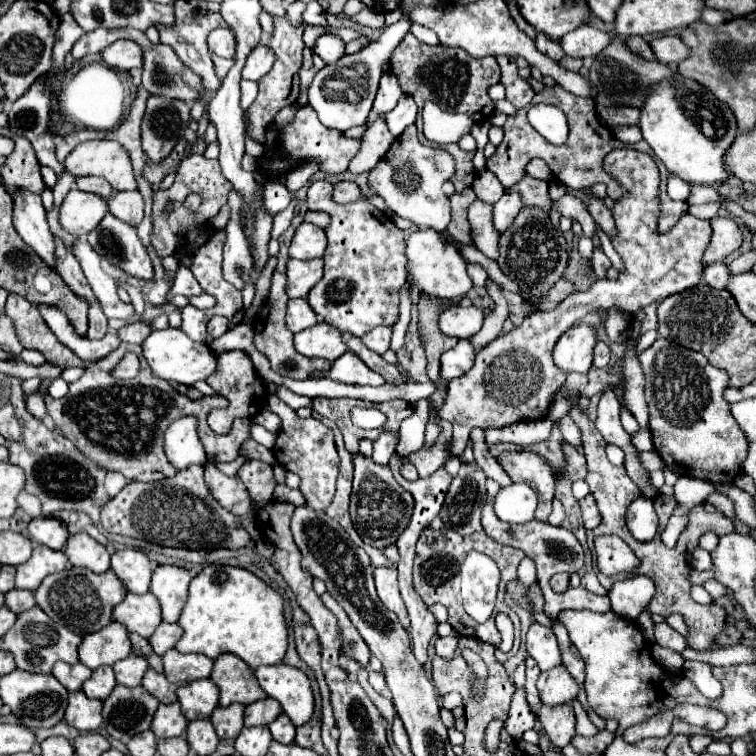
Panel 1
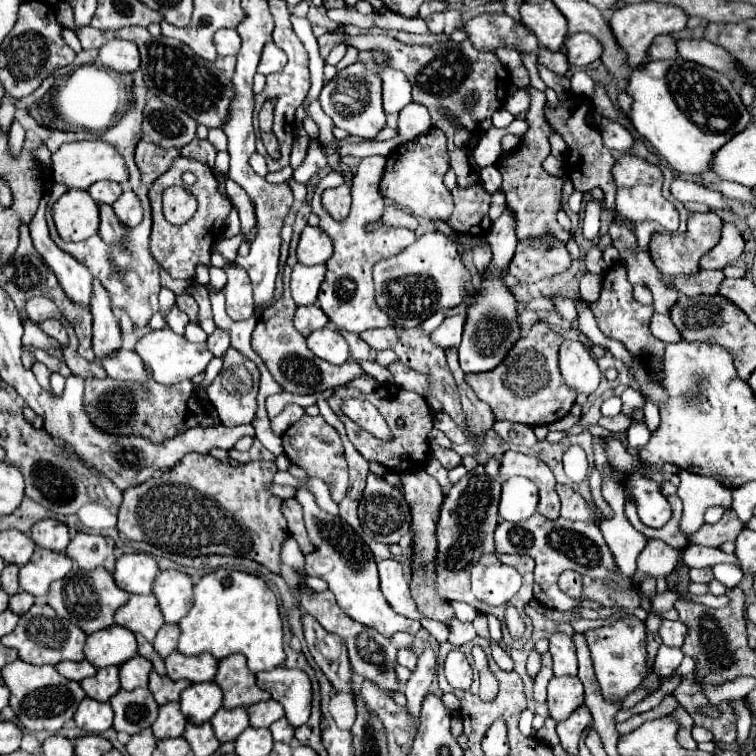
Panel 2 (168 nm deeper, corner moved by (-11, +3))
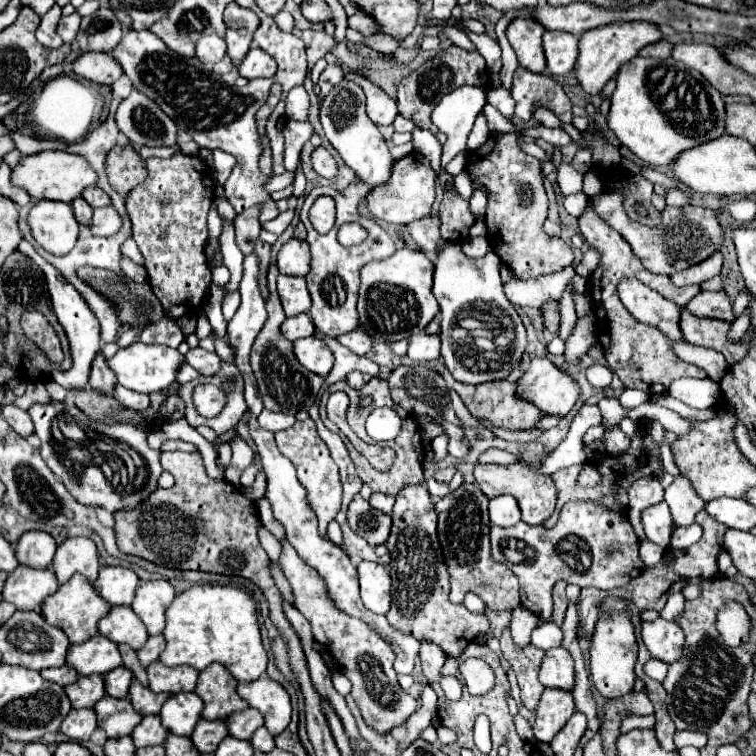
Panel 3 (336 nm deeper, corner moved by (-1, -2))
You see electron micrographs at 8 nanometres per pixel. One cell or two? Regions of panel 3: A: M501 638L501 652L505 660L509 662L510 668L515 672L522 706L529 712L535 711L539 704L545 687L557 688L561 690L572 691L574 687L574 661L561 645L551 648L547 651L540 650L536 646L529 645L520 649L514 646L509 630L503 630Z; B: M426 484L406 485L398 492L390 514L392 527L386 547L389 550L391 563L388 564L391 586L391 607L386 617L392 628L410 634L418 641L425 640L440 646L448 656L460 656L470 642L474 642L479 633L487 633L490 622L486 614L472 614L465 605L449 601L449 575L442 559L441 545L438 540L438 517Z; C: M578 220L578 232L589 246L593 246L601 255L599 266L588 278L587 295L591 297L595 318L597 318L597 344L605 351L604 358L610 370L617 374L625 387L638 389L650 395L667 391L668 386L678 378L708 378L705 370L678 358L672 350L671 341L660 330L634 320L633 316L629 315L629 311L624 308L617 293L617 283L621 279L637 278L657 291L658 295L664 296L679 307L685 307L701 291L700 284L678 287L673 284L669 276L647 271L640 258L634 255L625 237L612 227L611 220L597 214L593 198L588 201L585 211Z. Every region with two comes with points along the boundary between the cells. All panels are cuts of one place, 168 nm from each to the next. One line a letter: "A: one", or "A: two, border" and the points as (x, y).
A: two, border (545, 651), (537, 672), (538, 679), (545, 686)
B: one
C: one

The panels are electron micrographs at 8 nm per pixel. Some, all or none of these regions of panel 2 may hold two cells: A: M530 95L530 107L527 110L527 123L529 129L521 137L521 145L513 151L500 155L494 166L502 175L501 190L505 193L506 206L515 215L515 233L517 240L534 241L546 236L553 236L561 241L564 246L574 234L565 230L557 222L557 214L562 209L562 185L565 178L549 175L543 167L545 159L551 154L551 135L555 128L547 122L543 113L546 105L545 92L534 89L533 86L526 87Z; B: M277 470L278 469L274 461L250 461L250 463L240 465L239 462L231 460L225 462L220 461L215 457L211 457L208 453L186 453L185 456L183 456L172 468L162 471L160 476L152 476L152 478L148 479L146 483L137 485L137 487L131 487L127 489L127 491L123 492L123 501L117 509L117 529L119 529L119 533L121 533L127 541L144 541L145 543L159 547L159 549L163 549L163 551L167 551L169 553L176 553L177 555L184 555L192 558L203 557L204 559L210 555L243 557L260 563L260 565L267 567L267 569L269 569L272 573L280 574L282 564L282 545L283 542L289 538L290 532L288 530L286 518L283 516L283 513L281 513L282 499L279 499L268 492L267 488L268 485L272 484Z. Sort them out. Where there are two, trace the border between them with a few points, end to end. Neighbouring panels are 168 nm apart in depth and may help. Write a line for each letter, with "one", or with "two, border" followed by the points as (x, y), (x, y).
A: one
B: one

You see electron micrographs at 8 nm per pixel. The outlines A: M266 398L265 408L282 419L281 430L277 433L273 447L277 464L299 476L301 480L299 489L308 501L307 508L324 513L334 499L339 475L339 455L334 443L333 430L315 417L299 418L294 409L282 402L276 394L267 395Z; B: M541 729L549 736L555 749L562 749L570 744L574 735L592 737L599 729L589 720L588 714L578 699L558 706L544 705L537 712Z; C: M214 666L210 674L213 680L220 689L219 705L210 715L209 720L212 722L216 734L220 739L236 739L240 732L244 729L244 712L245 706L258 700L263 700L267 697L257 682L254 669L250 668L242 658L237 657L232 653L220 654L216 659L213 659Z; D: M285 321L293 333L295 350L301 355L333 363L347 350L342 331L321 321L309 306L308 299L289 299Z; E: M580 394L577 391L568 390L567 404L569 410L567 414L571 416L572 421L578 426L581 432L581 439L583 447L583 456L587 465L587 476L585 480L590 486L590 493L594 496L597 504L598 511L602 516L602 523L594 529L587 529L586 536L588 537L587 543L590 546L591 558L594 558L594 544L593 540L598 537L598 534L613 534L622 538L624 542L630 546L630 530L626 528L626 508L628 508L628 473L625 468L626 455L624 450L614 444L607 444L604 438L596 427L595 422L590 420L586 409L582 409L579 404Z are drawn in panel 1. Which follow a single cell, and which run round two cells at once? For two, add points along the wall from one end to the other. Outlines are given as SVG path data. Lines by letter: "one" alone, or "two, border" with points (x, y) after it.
A: one
B: two, border (571, 703), (576, 721), (576, 734)
C: two, border (219, 705), (224, 706), (238, 702), (244, 707)
D: two, border (320, 320), (314, 325), (296, 331), (293, 334)
E: two, border (607, 444), (604, 448), (606, 457), (614, 465), (623, 469)

